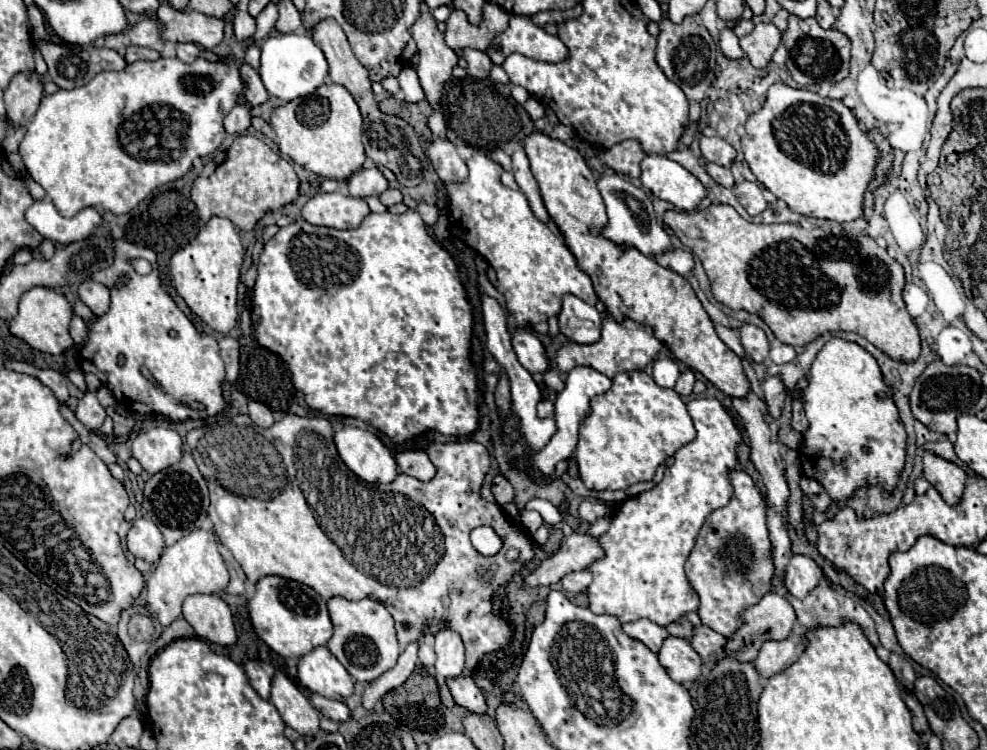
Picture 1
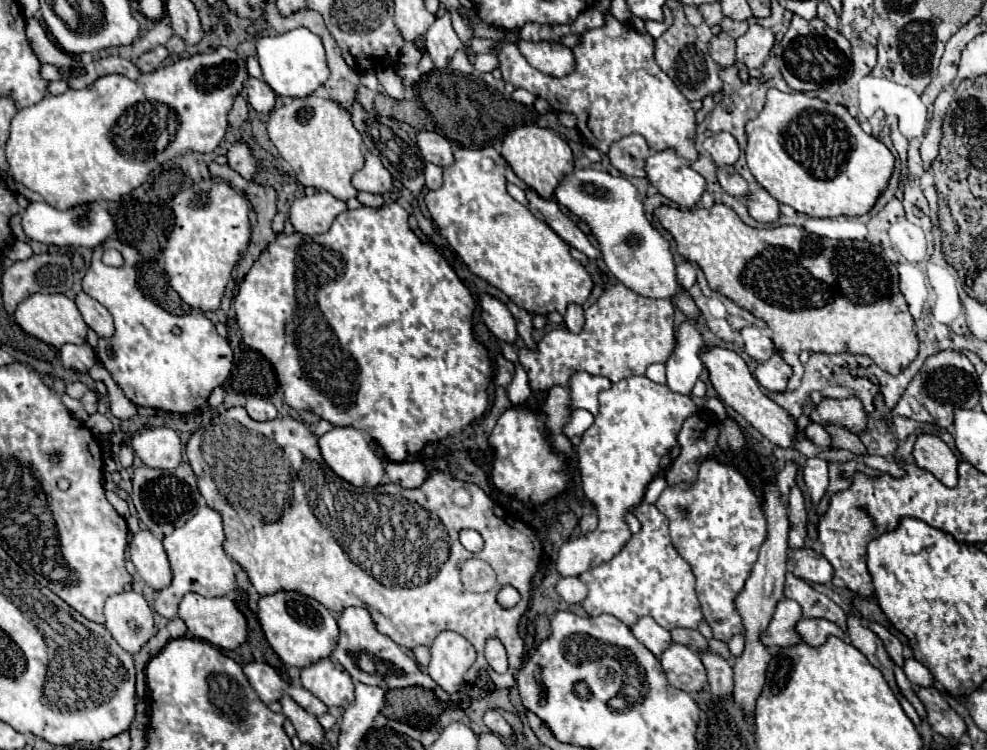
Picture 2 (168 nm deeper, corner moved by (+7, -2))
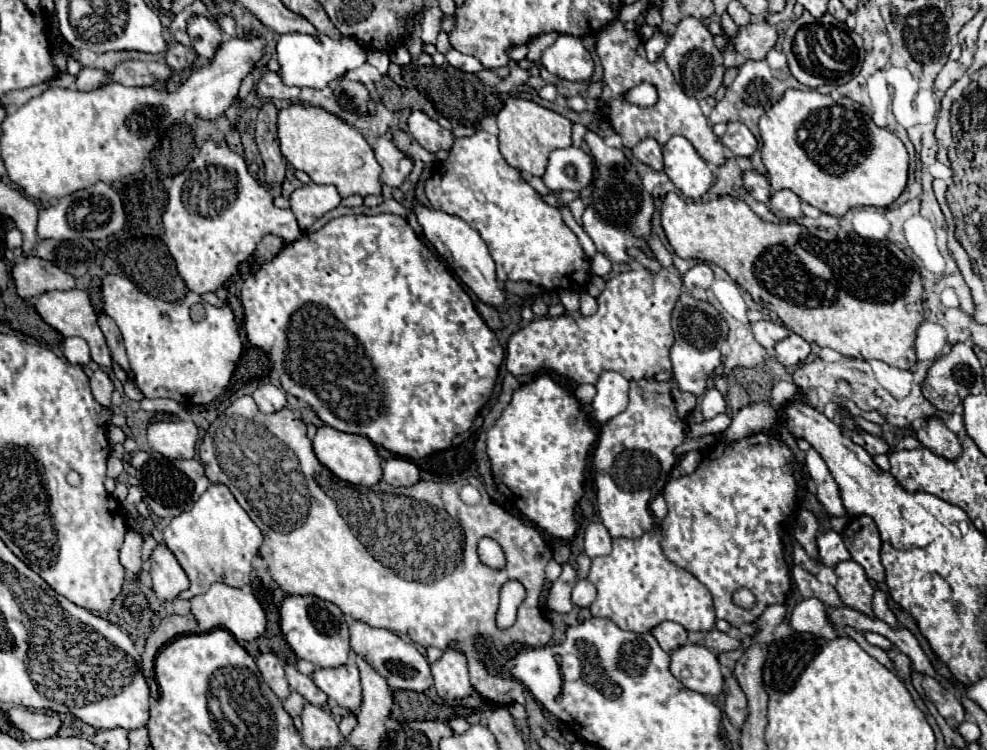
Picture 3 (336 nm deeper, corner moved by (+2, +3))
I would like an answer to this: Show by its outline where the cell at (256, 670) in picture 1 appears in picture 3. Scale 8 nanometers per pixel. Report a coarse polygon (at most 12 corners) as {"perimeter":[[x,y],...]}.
{"perimeter":[[261,654],[257,666],[271,690],[285,700],[289,684],[283,662],[275,654]]}

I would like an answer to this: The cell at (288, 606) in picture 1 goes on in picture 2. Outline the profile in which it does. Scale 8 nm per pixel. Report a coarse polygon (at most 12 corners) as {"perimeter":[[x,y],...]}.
{"perimeter":[[296,591],[260,597],[258,621],[282,663],[328,657],[332,613]]}

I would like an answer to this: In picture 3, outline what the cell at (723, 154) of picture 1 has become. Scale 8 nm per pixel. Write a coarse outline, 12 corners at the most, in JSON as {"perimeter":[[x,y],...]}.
{"perimeter":[[729,122],[721,140],[735,156],[751,156],[757,138],[743,122]]}

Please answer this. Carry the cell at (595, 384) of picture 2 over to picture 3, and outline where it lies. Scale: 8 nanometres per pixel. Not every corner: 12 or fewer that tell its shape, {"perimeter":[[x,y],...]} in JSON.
{"perimeter":[[603,372],[591,406],[595,420],[607,420],[627,408],[629,382]]}

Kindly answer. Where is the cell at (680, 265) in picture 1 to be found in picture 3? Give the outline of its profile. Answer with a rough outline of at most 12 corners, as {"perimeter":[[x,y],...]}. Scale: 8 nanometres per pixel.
{"perimeter":[[705,262],[683,274],[687,290],[711,288],[715,274]]}

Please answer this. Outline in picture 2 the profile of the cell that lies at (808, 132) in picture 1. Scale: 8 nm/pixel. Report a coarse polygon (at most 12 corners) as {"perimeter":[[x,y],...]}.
{"perimeter":[[768,89],[754,179],[810,217],[866,215],[894,157],[842,105]]}

